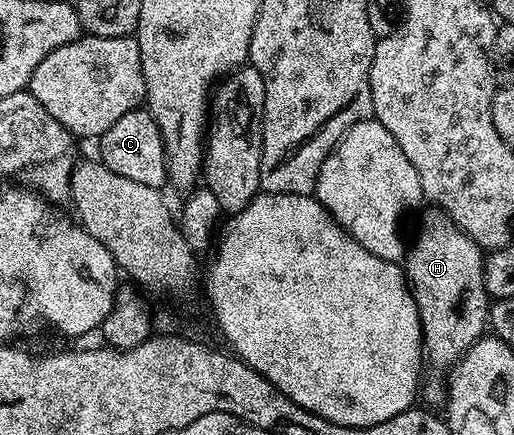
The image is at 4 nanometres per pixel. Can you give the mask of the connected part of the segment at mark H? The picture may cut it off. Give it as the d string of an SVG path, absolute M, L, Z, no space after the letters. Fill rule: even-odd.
M436 208L425 209L420 211L417 235L414 238L412 235L408 243L403 269L419 312L424 361L428 369L430 366L433 370L449 370L486 333L491 305L489 293L485 291L486 259L475 240L464 234L445 213Z

